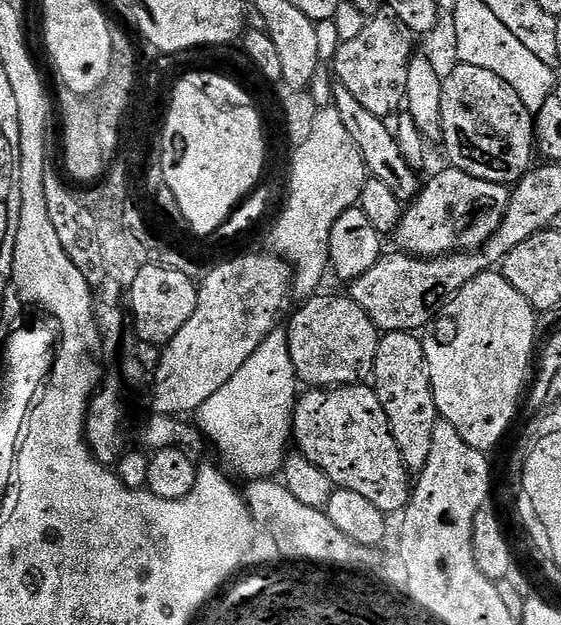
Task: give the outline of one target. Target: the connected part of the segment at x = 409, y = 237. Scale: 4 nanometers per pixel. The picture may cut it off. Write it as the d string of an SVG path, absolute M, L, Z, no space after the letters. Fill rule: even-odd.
M450 166L425 181L418 195L401 213L392 239L401 253L423 259L479 251L500 228L510 200L509 185L488 182L458 167Z

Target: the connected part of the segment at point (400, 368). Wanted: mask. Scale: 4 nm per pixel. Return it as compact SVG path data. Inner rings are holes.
M413 331L385 333L379 342L372 379L379 401L386 410L392 433L399 444L403 462L414 474L418 474L428 460L437 415L427 347L417 336L419 335Z

